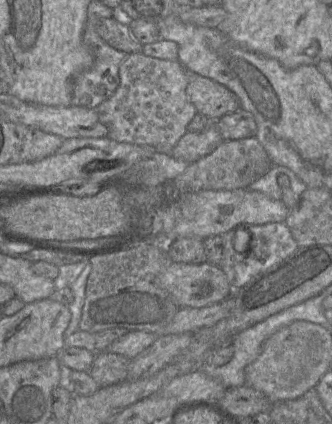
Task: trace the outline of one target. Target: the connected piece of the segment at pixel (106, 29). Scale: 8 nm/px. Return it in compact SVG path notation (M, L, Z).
M114 17L100 19L96 31L108 45L127 55L142 51L143 45L132 36L129 26Z

